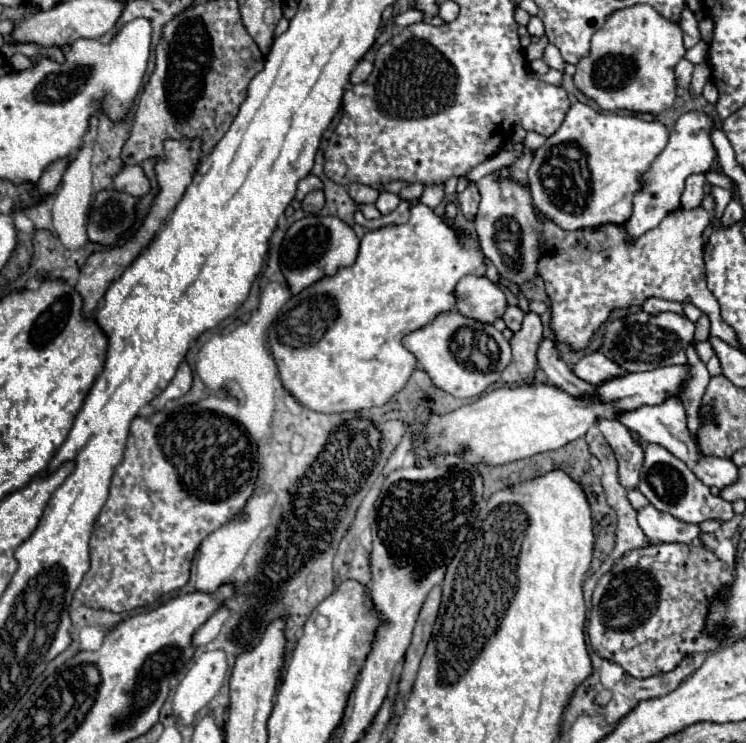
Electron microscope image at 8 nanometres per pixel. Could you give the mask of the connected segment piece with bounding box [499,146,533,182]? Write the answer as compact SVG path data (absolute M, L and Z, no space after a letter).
M525 146L523 148L523 156L517 162L513 162L511 166L501 168L499 172L501 172L501 176L513 176L519 182L527 182L527 168L529 168L531 162L533 162L533 150Z

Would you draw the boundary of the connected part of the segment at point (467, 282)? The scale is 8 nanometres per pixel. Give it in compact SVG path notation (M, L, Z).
M467 274L455 286L455 308L475 320L493 324L507 306L505 292L485 276Z

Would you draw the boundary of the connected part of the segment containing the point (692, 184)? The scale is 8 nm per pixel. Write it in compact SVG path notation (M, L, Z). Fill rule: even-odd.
M703 172L691 174L685 180L685 190L683 190L683 196L681 196L681 208L691 210L691 208L697 208L701 204L701 196L705 194L703 192L703 182L705 182L705 174Z

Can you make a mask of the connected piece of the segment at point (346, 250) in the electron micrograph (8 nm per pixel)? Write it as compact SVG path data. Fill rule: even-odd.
M309 214L297 220L293 226L289 226L279 254L281 272L287 280L291 294L299 294L311 284L319 282L321 278L333 276L339 268L351 266L351 262L357 258L357 250L359 250L359 238L351 232L351 226L341 222L337 216Z

